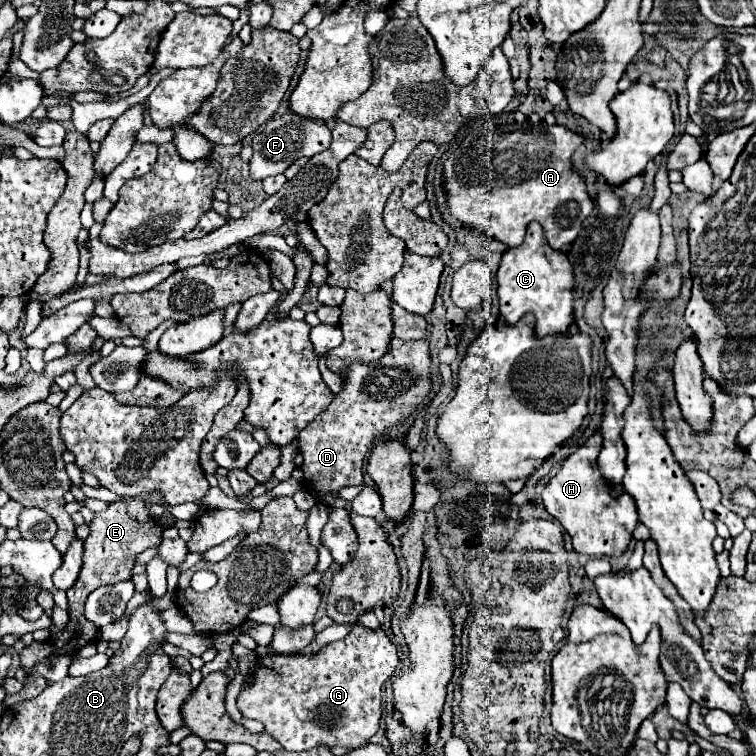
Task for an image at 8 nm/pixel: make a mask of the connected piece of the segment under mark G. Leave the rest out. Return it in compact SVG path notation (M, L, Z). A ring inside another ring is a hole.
M351 626L351 632L315 654L267 654L253 666L253 684L237 696L243 718L257 720L285 750L303 752L315 746L365 746L379 730L381 690L397 670L397 646L377 628Z

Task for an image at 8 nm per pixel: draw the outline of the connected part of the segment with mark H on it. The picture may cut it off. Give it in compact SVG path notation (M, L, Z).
M595 430L583 446L579 446L565 462L561 470L545 486L541 498L547 512L561 522L573 540L573 550L585 556L617 556L625 552L631 532L639 522L637 504L625 490L615 498L611 484L599 472L597 452L601 450L601 432Z

